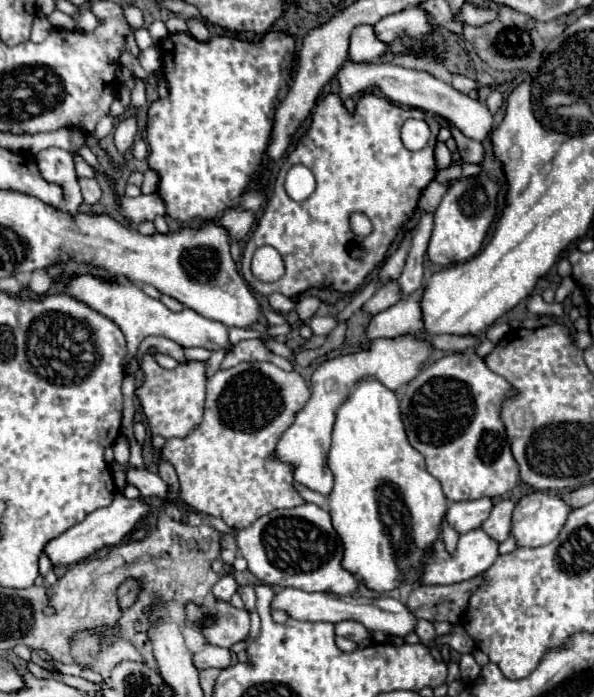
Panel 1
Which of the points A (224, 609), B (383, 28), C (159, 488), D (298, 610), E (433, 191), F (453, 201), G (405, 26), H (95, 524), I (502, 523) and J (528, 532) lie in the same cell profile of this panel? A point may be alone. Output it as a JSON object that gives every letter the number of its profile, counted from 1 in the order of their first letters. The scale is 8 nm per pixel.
{"A":1,"B":2,"C":3,"D":4,"E":5,"F":6,"G":2,"H":7,"I":8,"J":9}

